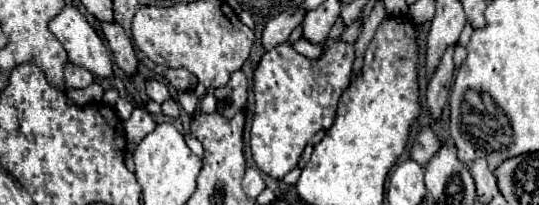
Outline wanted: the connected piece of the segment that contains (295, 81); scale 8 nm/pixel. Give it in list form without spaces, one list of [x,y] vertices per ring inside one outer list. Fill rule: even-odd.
[[[342,17],[336,19],[328,37],[320,43],[324,53],[308,59],[294,51],[290,43],[282,43],[266,51],[254,69],[254,119],[250,149],[260,171],[274,179],[282,179],[298,165],[298,159],[310,137],[334,123],[336,105],[342,91],[350,85],[354,45],[340,39],[344,31]]]

